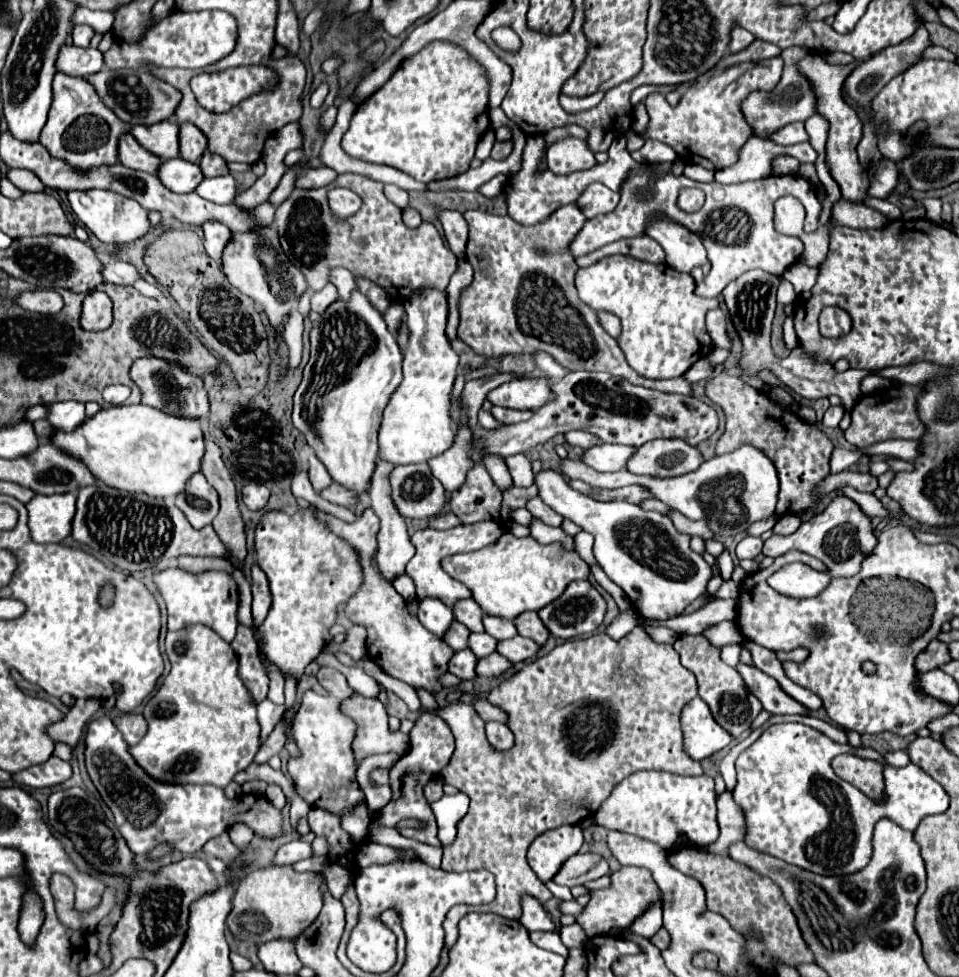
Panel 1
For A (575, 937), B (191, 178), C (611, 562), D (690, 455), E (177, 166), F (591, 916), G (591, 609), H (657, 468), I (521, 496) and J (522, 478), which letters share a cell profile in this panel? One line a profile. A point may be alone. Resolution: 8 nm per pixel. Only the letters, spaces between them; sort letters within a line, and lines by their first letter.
A
B E
C
D H
F
G
I
J

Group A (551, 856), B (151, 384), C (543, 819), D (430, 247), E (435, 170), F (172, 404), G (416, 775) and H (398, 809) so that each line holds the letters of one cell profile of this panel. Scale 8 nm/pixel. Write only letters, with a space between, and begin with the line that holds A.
A
B F
C
D
E
G H

